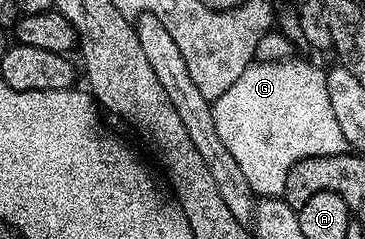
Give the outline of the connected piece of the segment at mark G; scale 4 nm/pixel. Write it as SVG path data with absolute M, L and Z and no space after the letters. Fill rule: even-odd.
M291 58L289 60L263 60L261 62L251 62L247 68L240 74L240 78L236 78L236 82L232 82L232 86L228 86L228 90L224 90L224 94L220 94L218 100L213 101L214 121L216 122L216 134L220 134L220 142L224 142L224 146L228 146L232 158L236 158L240 170L244 170L244 178L248 178L248 182L252 186L255 194L262 198L278 198L285 193L286 182L288 180L288 170L292 170L292 166L296 166L296 162L300 162L309 156L335 156L341 152L347 151L348 145L344 138L344 130L340 130L340 122L336 122L336 114L332 114L332 102L328 102L328 86L326 85L326 72L318 69L316 65L309 64L306 58Z

